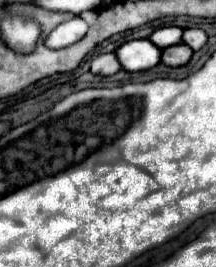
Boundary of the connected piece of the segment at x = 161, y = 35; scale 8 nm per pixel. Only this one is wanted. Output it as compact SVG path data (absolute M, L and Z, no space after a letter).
M165 26L165 28L159 28L155 30L149 40L157 46L157 48L169 48L169 46L175 46L175 44L181 44L181 28L175 28L175 26Z

